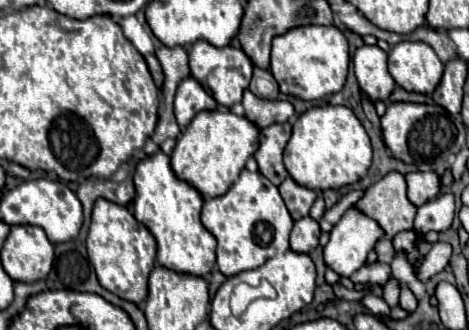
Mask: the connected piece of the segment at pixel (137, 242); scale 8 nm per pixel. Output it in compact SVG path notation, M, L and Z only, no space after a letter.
M98 199L92 209L92 223L86 247L88 247L88 259L104 289L136 305L146 299L148 275L154 269L154 259L156 259L156 239L142 223L134 219L134 215L126 207L116 205L108 199Z

